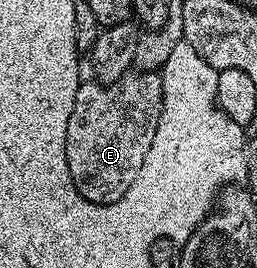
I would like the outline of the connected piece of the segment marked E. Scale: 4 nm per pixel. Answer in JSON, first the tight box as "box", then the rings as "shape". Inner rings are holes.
{"box":[65,69,163,206],"shape":[[[136,69],[134,72],[128,72],[125,77],[116,82],[80,81],[79,87],[77,88],[77,100],[73,100],[73,112],[69,115],[69,128],[65,128],[65,160],[69,164],[69,176],[73,180],[73,184],[77,188],[77,192],[81,196],[85,196],[85,200],[89,200],[93,204],[105,204],[108,206],[110,202],[121,200],[121,196],[125,196],[125,192],[129,192],[133,180],[137,180],[137,176],[141,172],[141,164],[153,144],[153,136],[157,136],[157,124],[161,120],[162,107],[163,75],[154,70]]]}

